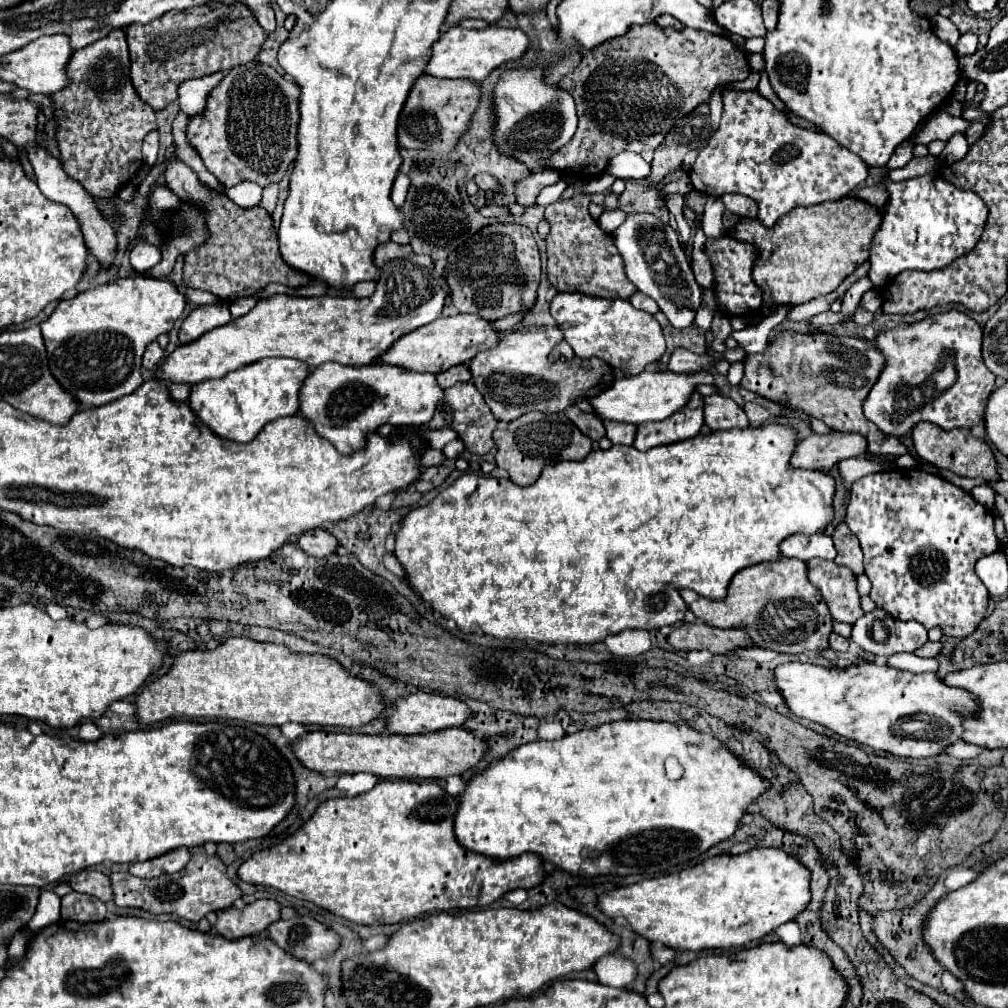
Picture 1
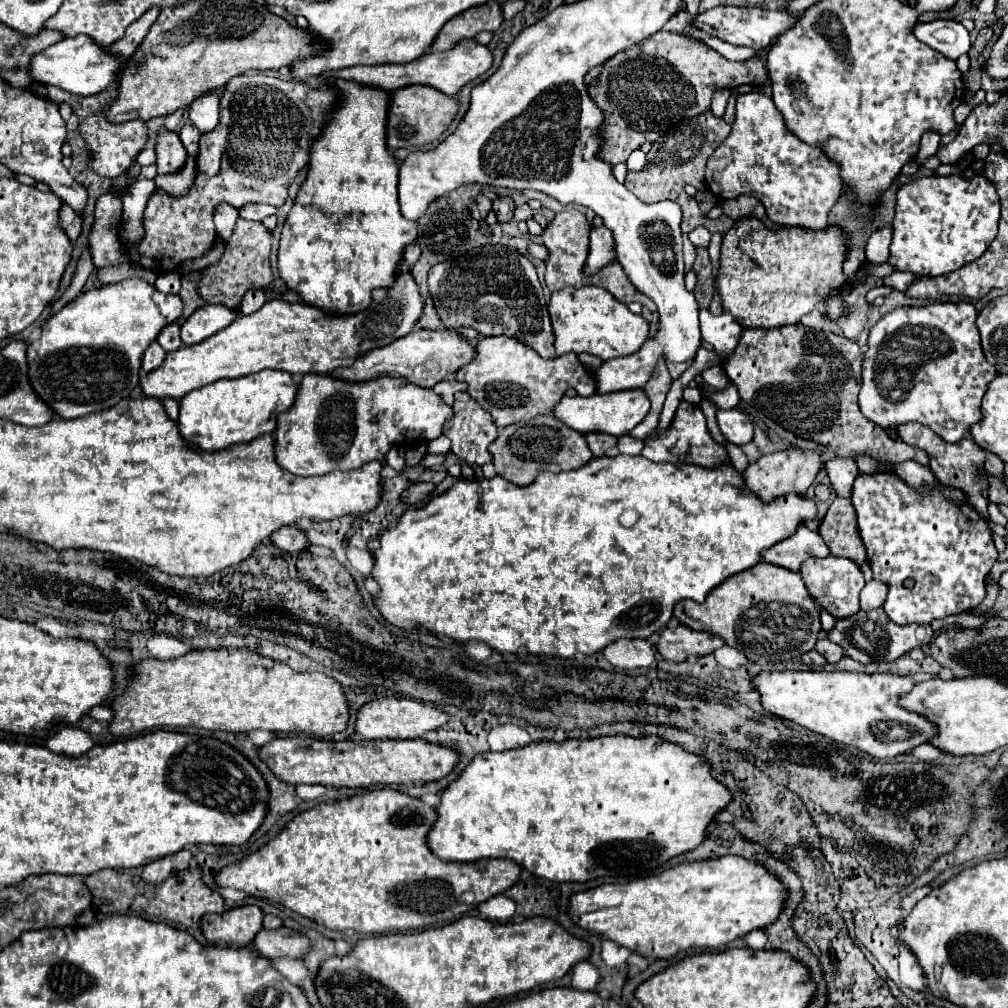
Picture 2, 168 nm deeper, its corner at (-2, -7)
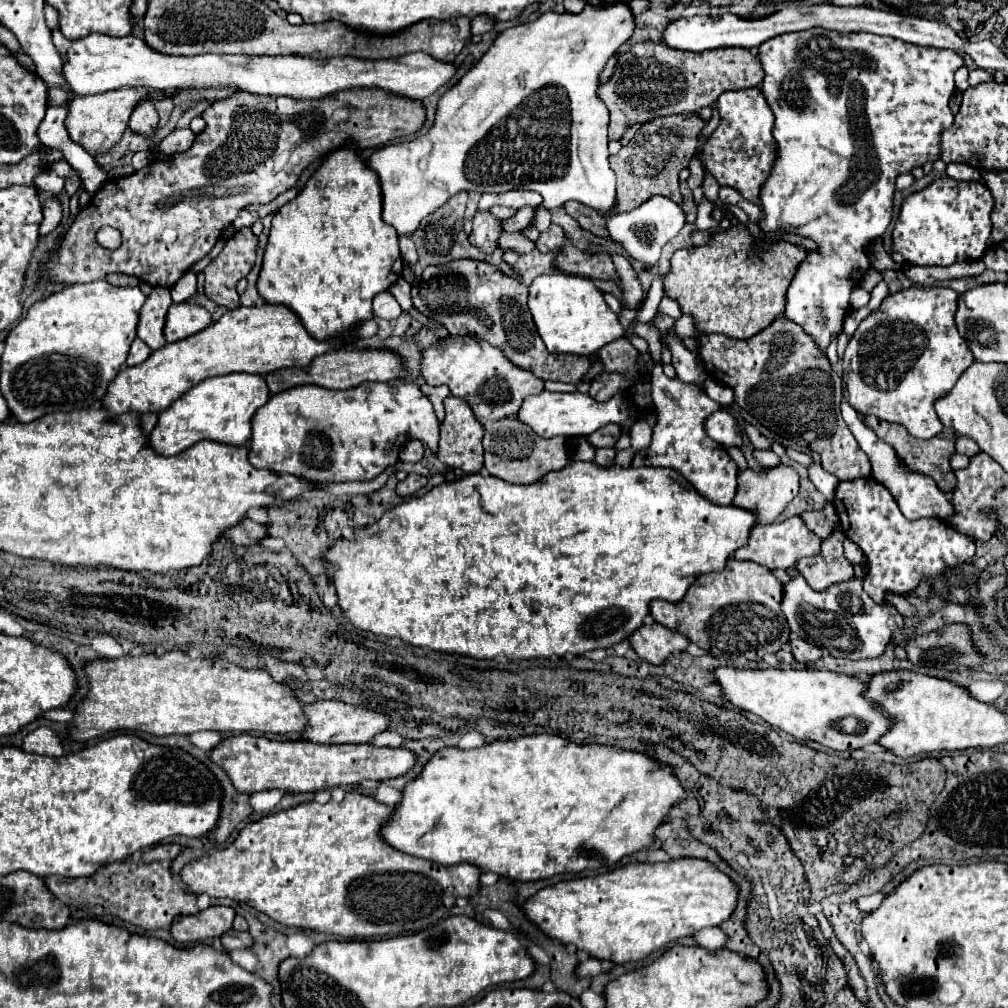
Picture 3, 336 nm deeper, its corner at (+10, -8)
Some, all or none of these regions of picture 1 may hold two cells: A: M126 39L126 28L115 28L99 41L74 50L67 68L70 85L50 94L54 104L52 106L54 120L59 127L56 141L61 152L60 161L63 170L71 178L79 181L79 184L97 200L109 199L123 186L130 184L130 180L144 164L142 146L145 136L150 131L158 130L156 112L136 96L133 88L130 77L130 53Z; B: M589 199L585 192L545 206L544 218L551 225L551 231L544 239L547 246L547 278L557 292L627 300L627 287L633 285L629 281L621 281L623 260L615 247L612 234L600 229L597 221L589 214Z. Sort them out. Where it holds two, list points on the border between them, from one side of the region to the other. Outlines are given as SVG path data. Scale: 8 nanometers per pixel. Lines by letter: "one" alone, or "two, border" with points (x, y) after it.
A: one
B: one

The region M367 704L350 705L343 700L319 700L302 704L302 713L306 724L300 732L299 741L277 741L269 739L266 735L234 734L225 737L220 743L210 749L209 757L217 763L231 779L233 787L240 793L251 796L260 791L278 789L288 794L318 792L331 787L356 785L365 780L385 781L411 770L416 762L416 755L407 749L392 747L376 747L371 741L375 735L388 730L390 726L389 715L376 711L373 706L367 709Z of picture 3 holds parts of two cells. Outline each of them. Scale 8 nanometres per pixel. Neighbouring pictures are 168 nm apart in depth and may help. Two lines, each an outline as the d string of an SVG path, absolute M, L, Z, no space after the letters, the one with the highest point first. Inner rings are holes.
M319 700L302 704L302 713L306 718L304 729L300 732L302 740L315 744L371 744L375 735L388 730L390 717L376 711L373 706L370 709L366 706L350 705L343 700Z
M234 734L225 737L220 743L210 749L209 757L217 763L231 779L233 787L240 793L251 796L260 791L278 789L288 794L318 792L331 787L356 785L365 780L385 781L399 775L404 775L411 770L416 762L416 755L407 749L392 747L376 747L367 744L315 744L310 741L277 741L269 739L266 735Z

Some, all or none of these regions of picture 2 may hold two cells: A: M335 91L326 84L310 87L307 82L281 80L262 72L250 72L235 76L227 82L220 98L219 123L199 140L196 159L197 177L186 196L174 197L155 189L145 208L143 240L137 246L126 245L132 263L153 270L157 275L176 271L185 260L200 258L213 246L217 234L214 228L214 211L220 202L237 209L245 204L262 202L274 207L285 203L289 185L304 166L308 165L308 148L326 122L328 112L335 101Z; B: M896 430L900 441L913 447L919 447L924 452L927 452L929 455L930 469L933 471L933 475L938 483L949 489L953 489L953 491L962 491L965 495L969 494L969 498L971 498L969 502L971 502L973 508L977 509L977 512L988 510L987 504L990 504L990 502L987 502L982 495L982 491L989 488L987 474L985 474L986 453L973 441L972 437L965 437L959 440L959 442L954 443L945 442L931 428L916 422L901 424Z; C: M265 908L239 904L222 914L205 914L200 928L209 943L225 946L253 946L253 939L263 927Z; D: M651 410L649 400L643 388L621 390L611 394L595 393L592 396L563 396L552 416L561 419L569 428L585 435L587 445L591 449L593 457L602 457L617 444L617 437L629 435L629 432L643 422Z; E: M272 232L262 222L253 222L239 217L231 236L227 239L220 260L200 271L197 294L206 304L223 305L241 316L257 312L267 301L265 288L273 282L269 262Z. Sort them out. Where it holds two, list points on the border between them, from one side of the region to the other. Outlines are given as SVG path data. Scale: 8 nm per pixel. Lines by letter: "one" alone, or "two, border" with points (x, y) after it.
A: one
B: one
C: one
D: two, border (583, 434), (590, 431), (600, 431), (616, 437)
E: two, border (262, 291), (250, 290), (241, 300), (237, 312)

